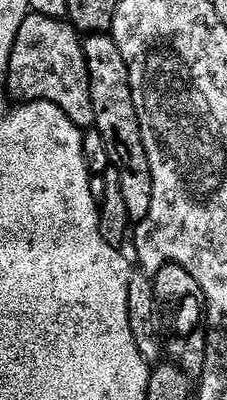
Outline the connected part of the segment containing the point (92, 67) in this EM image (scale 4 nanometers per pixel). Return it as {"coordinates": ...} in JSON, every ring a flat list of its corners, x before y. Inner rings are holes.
{"coordinates":[[89,33,81,39,85,64,89,74,91,105,95,109,93,127,107,145,107,157,119,173,119,186,123,189,123,202,127,205,130,220,140,221,151,209,151,165,143,149,143,137,139,133,139,117,135,113,135,101,131,97,127,64,112,34]]}

